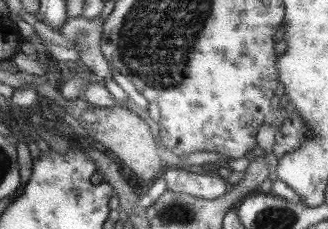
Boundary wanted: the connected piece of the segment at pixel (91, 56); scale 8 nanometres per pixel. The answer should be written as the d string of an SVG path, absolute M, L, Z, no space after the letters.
M78 16L66 19L59 33L66 40L74 42L74 48L80 54L80 61L95 75L106 80L112 77L112 68L101 50L102 25L104 21L100 17L88 20L88 18Z

